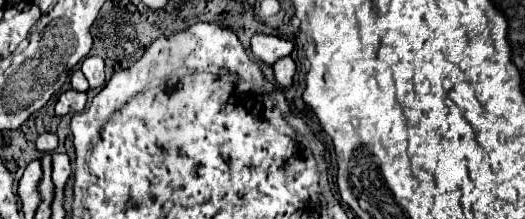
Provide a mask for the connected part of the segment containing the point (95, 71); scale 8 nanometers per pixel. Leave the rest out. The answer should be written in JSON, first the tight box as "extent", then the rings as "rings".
{"extent":[81,56,105,88],"rings":[[[87,56],[81,64],[81,70],[85,74],[85,78],[89,80],[91,88],[99,88],[105,84],[105,72],[103,72],[103,58],[99,56]]]}

